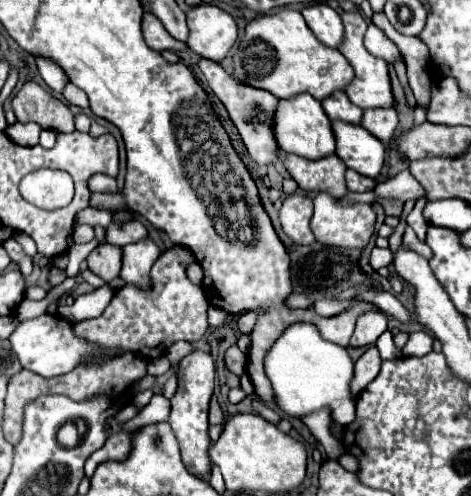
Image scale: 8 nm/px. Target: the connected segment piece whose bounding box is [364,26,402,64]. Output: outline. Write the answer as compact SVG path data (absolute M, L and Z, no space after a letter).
M374 26L367 28L364 36L364 46L366 46L370 52L374 52L374 56L384 58L388 64L392 64L398 56L402 56L400 50L394 46L394 42L390 42L390 40L386 38L386 34L384 34L382 30L374 28Z

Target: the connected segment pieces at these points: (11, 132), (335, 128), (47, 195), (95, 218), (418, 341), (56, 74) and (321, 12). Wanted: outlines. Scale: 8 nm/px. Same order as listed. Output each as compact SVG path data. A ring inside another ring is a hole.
M16 122L14 126L6 128L6 134L10 136L10 140L14 140L20 146L36 146L40 132L42 132L42 128L32 122L28 122L28 124Z
M332 122L332 132L336 136L334 154L338 154L348 168L368 178L376 178L380 174L386 148L376 136L370 136L362 126L346 122Z
M60 170L30 172L20 180L21 196L40 208L64 208L72 202L74 182Z
M86 208L75 217L73 227L67 236L68 248L74 244L73 231L78 224L90 224L90 226L102 226L106 228L112 222L112 212L102 210L102 208Z
M412 332L402 348L404 356L426 356L432 350L432 336L428 332Z
M36 58L36 62L38 62L38 70L40 70L44 82L46 82L54 92L62 94L64 86L68 84L62 68L60 68L58 64L54 64L52 60L46 60L46 58Z
M318 2L318 4L312 4L312 6L306 6L302 10L302 16L308 24L308 28L314 32L314 36L332 46L332 48L338 48L338 44L342 42L342 20L340 16L336 14L336 10L332 10L326 2Z

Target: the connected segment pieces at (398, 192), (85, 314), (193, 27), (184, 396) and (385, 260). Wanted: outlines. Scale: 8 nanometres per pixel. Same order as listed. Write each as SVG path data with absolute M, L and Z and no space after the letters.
M400 172L396 178L390 178L374 188L374 192L382 198L398 198L398 200L418 200L426 196L426 190L418 184L418 180L408 172Z
M104 284L102 288L98 288L94 292L78 296L72 306L68 306L68 304L58 306L58 316L64 320L70 320L70 322L82 322L82 320L96 318L98 314L104 312L106 304L110 304L113 295L114 290L108 284Z
M198 4L186 12L190 36L186 40L188 50L208 60L222 60L238 38L238 26L234 18L214 4Z
M194 350L194 352L190 352L188 356L182 358L182 362L178 366L178 390L170 400L172 412L170 412L168 424L172 426L172 432L174 432L174 436L180 444L184 466L188 468L188 472L192 472L198 478L206 478L208 472L210 472L208 402L212 398L214 386L216 386L216 368L214 368L214 360L208 352Z
M374 248L372 250L372 254L370 254L370 266L374 270L380 270L380 268L390 266L390 264L392 264L392 252L388 248L386 250L382 250L382 248Z

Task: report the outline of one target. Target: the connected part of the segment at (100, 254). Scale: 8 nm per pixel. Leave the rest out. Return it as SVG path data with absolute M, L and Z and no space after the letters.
M100 244L98 248L94 248L90 252L90 256L86 258L88 268L100 276L104 282L114 280L120 274L120 266L122 266L122 250L118 246L112 244Z

